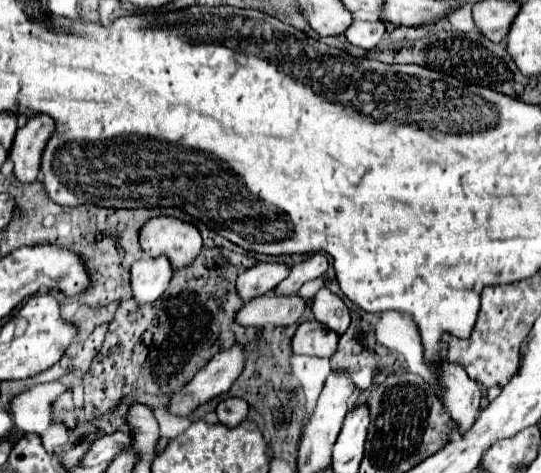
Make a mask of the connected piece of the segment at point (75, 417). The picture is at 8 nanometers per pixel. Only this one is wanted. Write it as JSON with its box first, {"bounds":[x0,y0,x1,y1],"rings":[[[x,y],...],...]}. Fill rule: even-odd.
{"bounds":[50,390,82,430],"rings":[[[66,390],[64,394],[60,394],[50,406],[50,412],[52,412],[52,420],[58,424],[64,424],[68,430],[76,428],[76,424],[82,420],[82,412],[74,408],[72,390]]]}

